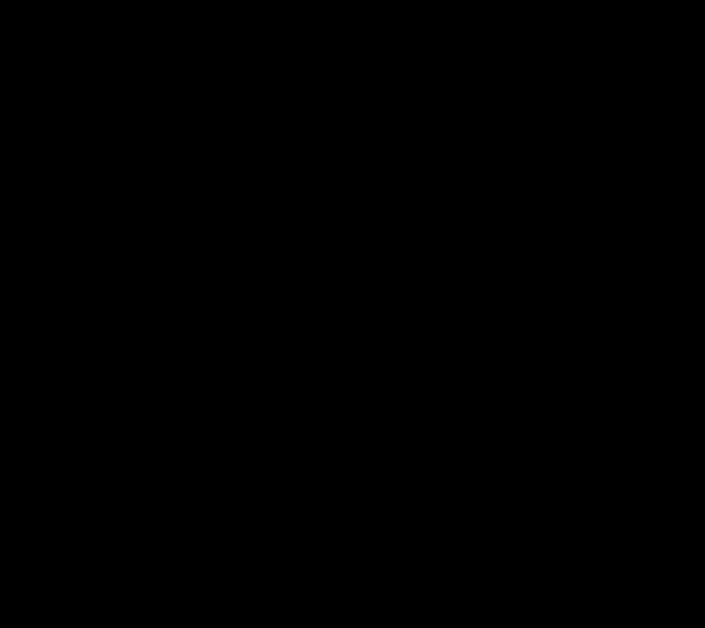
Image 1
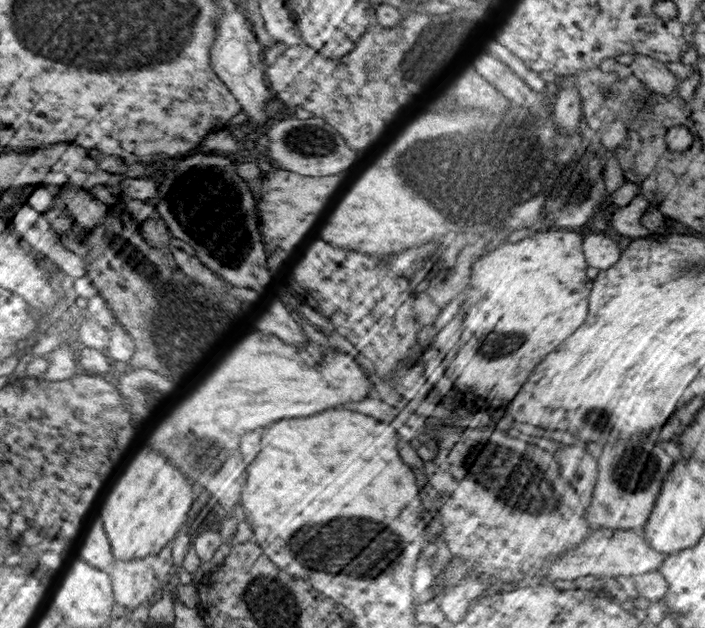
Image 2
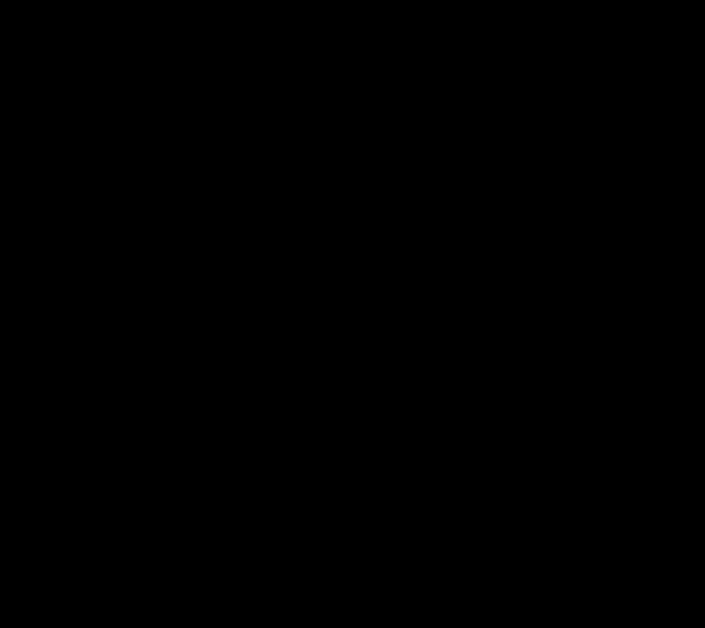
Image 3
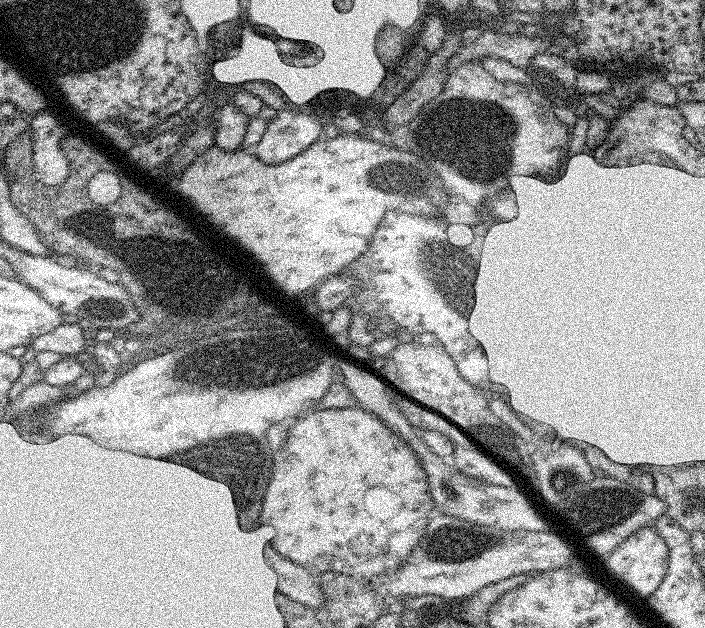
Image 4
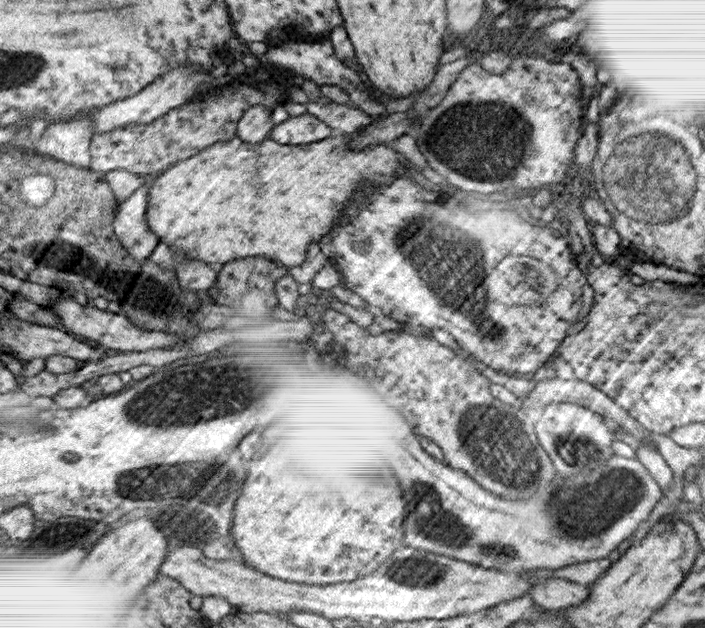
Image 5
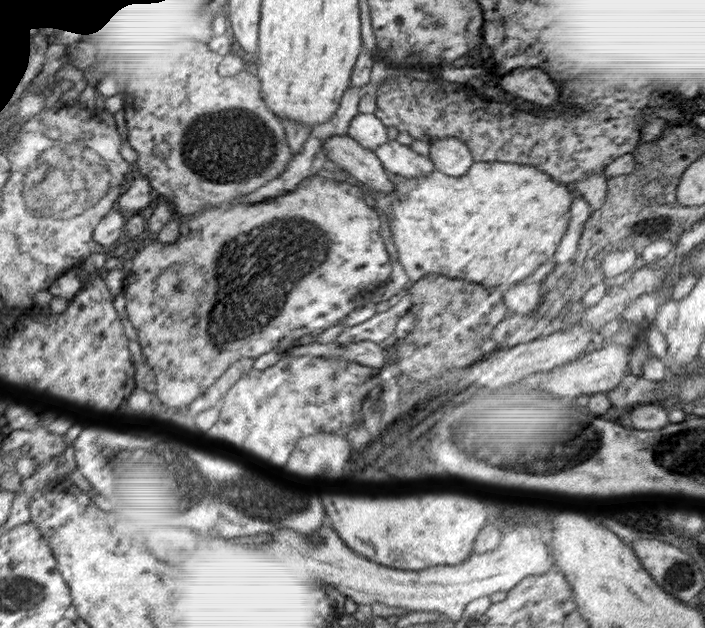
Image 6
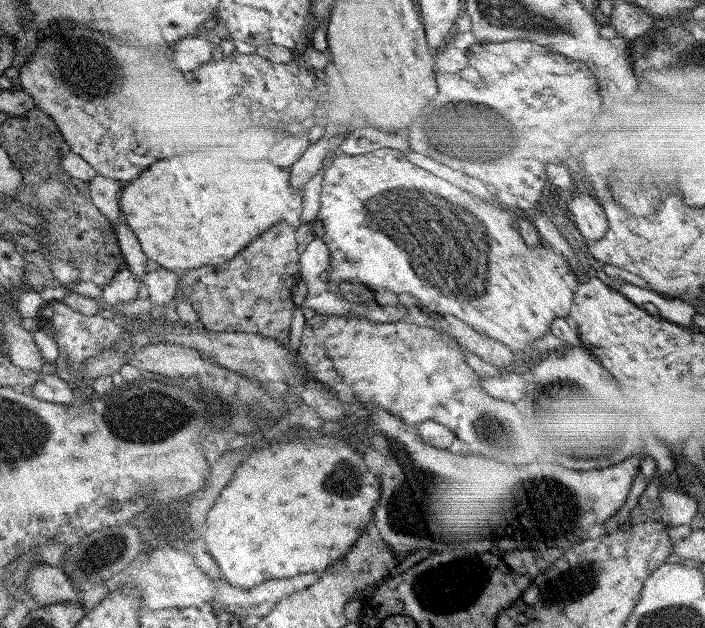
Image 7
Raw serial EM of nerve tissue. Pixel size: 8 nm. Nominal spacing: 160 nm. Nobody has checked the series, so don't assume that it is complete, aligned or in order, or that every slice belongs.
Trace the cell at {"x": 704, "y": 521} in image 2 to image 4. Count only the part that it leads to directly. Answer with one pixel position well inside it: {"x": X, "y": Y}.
{"x": 636, "y": 571}

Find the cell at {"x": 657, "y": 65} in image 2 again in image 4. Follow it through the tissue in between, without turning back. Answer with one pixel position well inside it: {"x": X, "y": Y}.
{"x": 703, "y": 120}

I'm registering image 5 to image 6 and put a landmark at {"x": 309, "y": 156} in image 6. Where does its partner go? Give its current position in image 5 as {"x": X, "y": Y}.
{"x": 399, "y": 147}

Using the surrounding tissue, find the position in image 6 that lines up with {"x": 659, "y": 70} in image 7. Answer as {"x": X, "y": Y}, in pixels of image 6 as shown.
{"x": 70, "y": 75}

